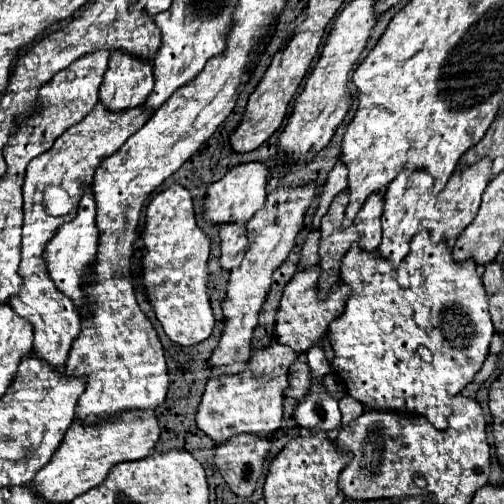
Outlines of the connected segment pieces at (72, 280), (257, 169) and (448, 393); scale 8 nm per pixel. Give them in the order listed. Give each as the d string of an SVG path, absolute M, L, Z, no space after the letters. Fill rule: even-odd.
M84 188L84 196L80 200L76 218L58 230L58 234L46 246L46 254L44 254L46 264L48 264L48 272L50 272L52 280L56 282L58 290L74 300L80 314L86 312L86 296L82 290L82 280L84 280L84 276L90 274L88 266L96 260L96 250L98 250L98 230L96 230L94 218L96 218L96 204L92 198L92 190Z
M260 162L240 164L228 170L228 174L208 186L204 196L204 218L210 224L246 224L266 202L266 184L268 184L268 168Z
M428 232L414 236L410 254L398 268L390 268L390 264L376 252L366 254L358 252L358 248L350 248L340 264L340 282L348 284L352 294L346 300L344 314L334 320L328 330L328 340L334 350L332 370L338 380L342 380L346 394L368 410L424 416L434 426L438 420L448 418L450 400L474 380L488 356L488 346L494 334L486 290L482 288L476 268L478 266L470 260L462 264L454 262L448 246L434 244ZM420 346L426 346L434 354L430 364L420 358Z

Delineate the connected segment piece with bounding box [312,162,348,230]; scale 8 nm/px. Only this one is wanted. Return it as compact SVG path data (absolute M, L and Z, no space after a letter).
M338 162L338 164L334 166L334 170L328 174L326 184L322 186L320 202L318 202L318 208L316 208L314 218L312 218L312 230L318 230L318 228L320 228L320 220L322 220L322 216L328 212L330 202L334 200L336 194L344 192L346 186L348 186L348 182L346 182L346 166L344 166L342 162Z

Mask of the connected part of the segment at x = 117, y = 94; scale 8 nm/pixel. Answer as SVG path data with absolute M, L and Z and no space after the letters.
M114 50L100 88L100 102L116 112L136 108L146 102L152 92L152 84L152 62Z

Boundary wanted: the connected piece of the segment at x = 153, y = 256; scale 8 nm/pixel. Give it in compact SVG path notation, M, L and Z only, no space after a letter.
M174 184L166 188L148 204L144 248L146 254L142 258L142 280L158 322L174 344L200 344L210 336L216 322L206 288L210 238L196 224L192 196L184 186Z

